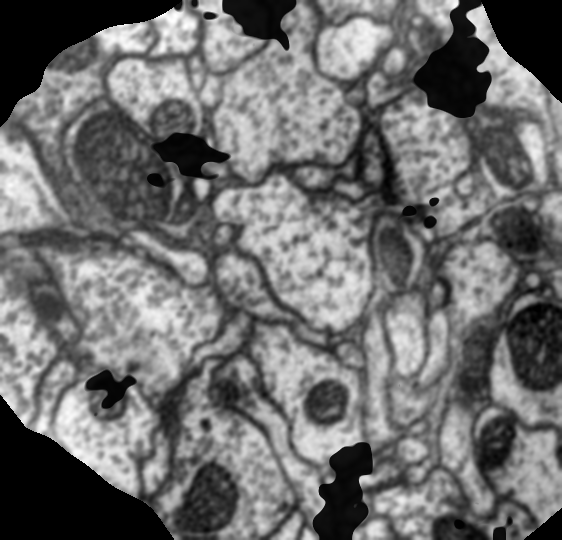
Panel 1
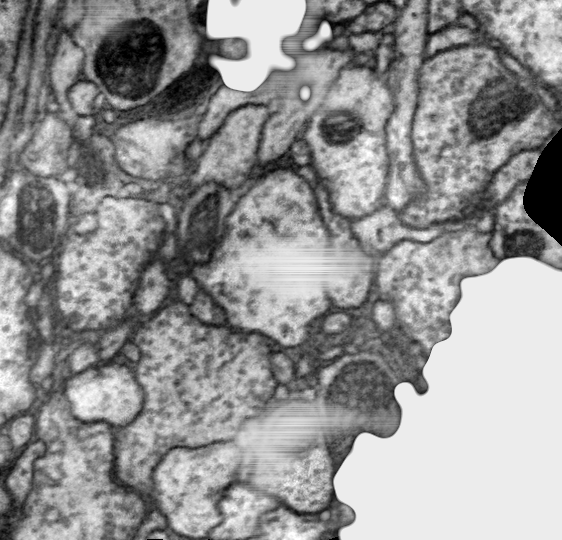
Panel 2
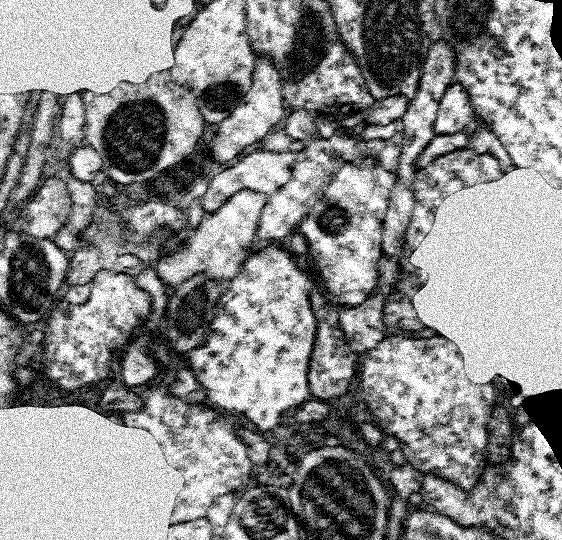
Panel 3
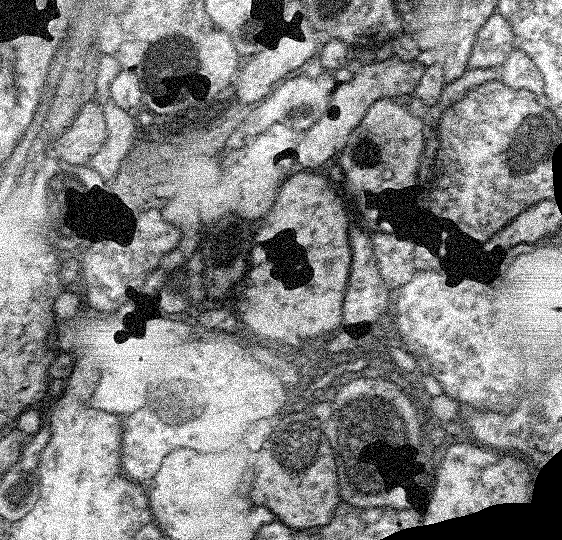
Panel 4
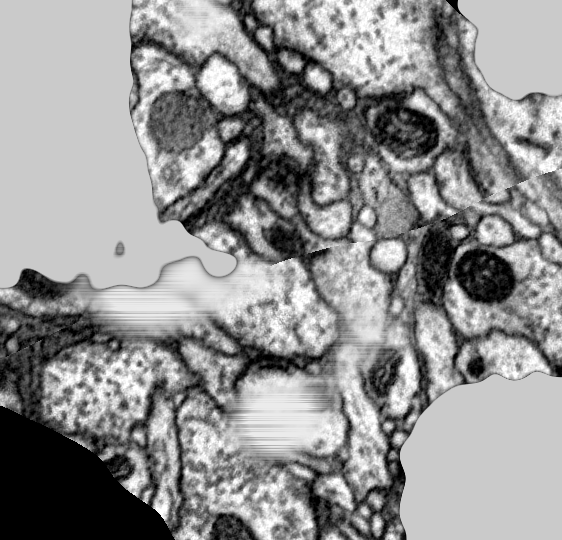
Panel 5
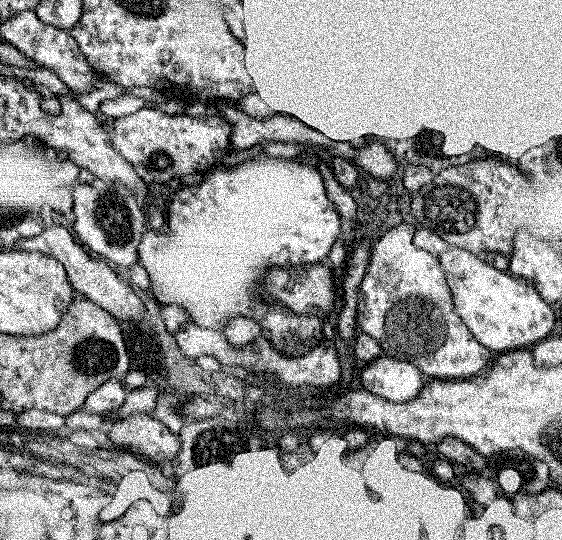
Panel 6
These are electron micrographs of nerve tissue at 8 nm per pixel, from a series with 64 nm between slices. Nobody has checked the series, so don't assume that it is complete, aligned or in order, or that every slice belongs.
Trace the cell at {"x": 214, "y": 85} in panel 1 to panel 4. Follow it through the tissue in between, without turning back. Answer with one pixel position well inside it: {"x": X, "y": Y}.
{"x": 259, "y": 433}

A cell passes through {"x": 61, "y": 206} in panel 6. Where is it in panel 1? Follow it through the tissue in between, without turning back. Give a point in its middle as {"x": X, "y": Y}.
{"x": 412, "y": 450}

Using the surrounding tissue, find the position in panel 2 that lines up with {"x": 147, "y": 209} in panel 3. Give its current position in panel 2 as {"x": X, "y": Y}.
{"x": 149, "y": 135}

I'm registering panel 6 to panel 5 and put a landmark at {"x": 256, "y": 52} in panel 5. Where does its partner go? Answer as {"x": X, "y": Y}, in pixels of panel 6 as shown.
{"x": 390, "y": 429}

